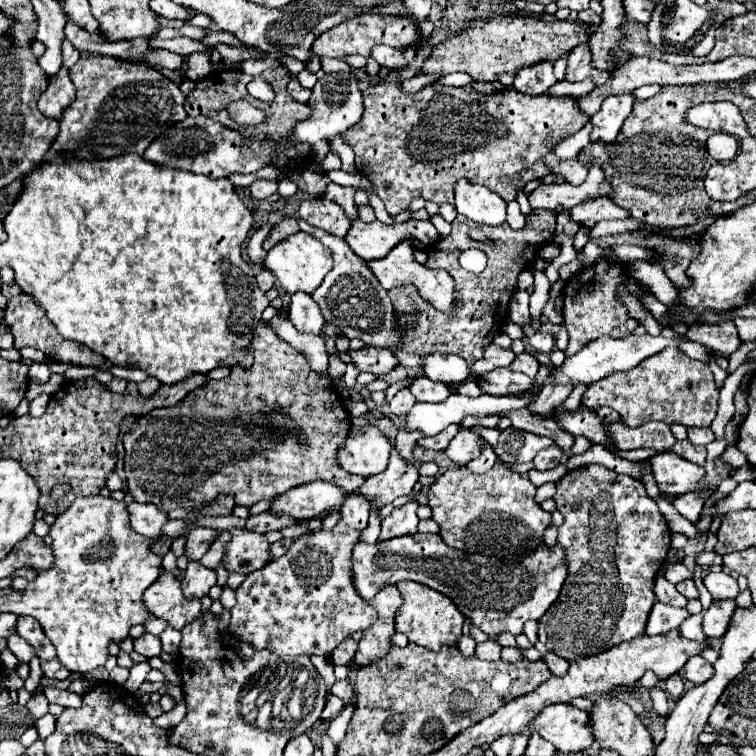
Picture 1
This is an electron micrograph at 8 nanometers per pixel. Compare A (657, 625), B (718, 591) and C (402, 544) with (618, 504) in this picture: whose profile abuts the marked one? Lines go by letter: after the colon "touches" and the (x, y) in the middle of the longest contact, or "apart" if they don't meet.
A: touches (648, 616)
B: apart
C: touches (562, 583)

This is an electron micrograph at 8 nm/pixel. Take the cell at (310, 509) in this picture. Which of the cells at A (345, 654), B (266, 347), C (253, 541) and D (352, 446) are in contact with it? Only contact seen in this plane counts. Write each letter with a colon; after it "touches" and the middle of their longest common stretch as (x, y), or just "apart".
A: apart
B: touches (309, 482)
C: apart
D: apart

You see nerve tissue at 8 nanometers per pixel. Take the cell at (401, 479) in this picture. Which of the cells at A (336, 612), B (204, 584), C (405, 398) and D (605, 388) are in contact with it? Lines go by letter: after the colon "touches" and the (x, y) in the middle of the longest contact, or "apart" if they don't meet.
A: touches (364, 496)
B: apart
C: apart
D: apart

